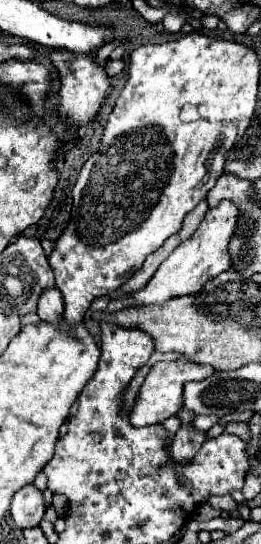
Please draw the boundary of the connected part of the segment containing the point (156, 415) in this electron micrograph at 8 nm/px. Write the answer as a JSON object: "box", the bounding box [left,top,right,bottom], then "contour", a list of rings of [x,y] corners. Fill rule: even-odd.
{"box":[130,358,214,426],"contour":[[[178,358],[178,360],[172,360],[172,362],[156,362],[150,368],[150,374],[146,376],[146,382],[142,384],[142,388],[138,392],[134,412],[130,414],[130,422],[134,426],[150,426],[150,424],[164,422],[166,418],[174,416],[176,412],[180,412],[184,408],[184,384],[192,382],[192,380],[194,382],[204,380],[212,374],[214,374],[214,368],[194,364],[188,358]]]}

